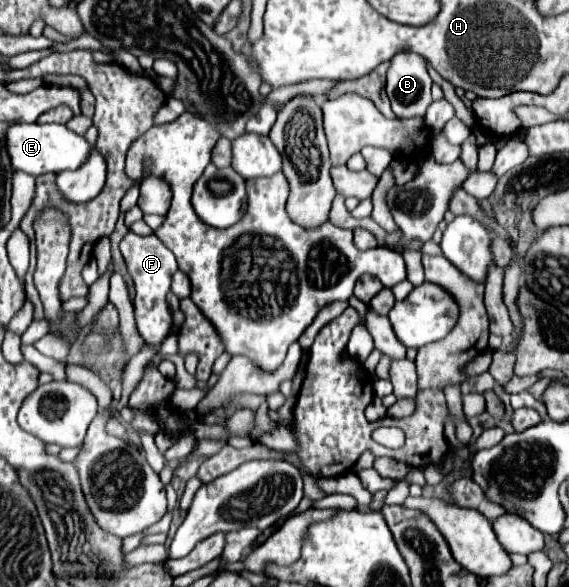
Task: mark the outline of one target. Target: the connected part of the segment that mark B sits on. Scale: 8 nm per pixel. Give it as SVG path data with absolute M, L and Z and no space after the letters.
M399 52L387 72L387 96L397 118L425 116L431 98L431 76L425 58L415 52Z

